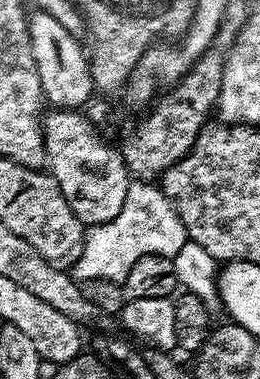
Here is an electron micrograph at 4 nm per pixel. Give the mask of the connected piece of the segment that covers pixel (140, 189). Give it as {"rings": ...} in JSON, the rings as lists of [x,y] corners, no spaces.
{"rings":[[[134,178],[128,186],[120,214],[112,222],[91,225],[85,231],[70,272],[78,282],[88,278],[108,278],[122,283],[140,258],[158,255],[173,259],[187,239],[186,227],[161,189],[155,183]]]}

